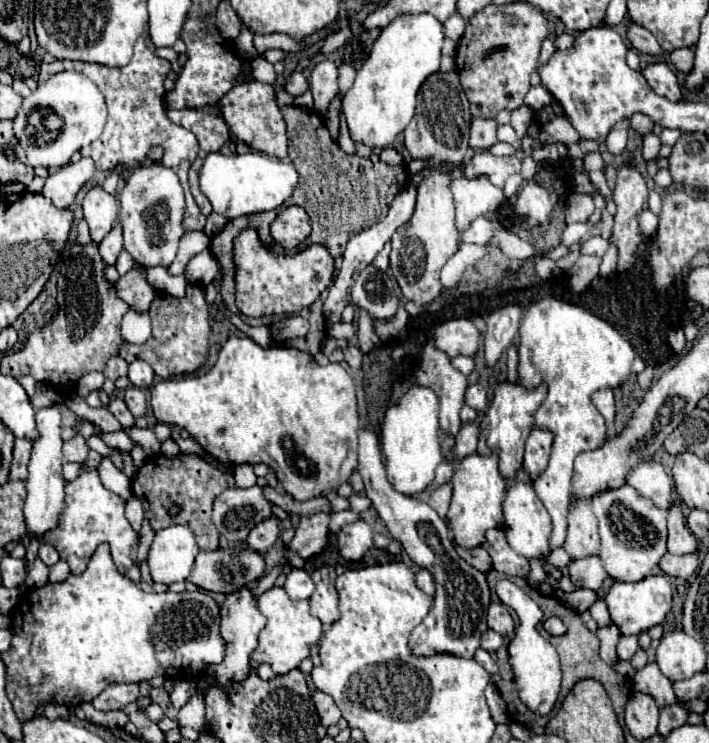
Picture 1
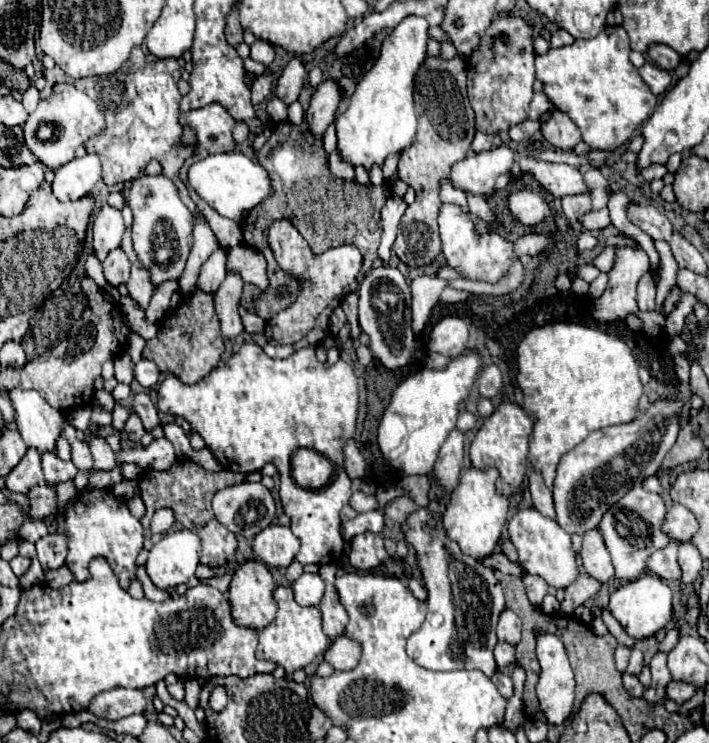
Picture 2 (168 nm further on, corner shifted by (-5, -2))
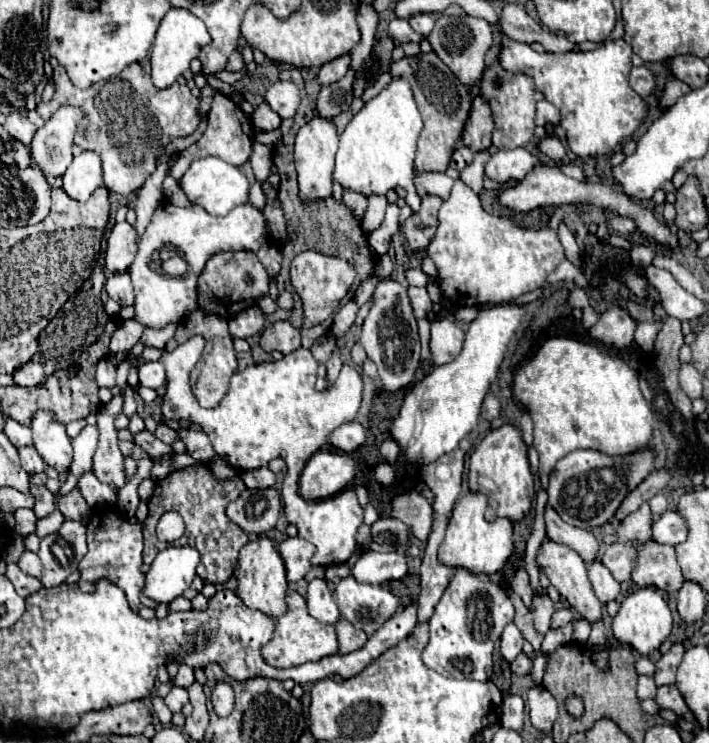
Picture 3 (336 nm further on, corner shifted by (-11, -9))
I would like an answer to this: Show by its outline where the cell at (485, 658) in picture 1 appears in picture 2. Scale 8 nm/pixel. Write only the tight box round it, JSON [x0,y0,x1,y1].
[493,671,513,699]

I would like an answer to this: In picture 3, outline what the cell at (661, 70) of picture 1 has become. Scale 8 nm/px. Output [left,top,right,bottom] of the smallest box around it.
[629,66,655,96]

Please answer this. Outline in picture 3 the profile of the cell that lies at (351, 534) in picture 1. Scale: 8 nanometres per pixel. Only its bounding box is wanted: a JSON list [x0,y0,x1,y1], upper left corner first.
[351,550,407,584]

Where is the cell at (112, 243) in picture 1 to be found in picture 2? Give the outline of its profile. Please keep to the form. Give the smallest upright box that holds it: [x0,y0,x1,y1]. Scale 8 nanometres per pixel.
[103,249,131,287]

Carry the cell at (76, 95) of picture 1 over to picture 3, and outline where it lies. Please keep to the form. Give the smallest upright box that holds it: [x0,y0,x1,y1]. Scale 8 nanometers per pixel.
[31,106,85,176]

